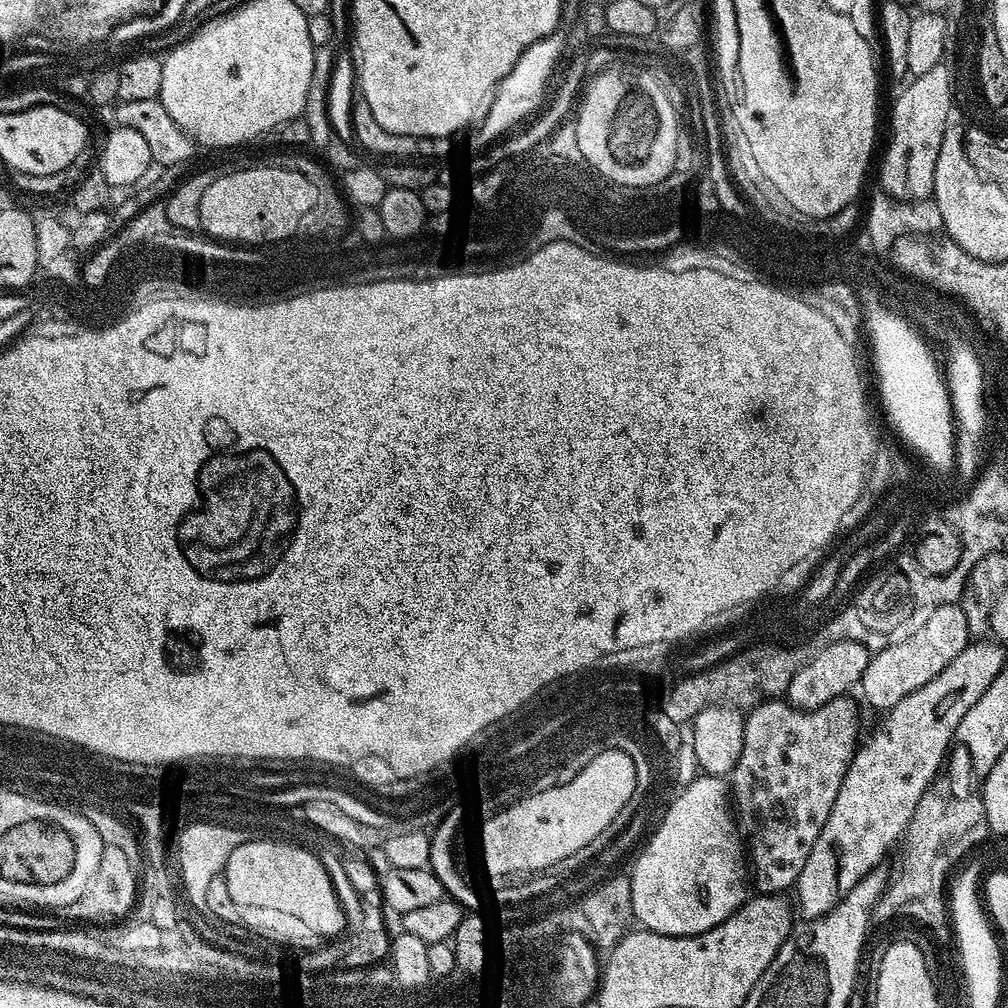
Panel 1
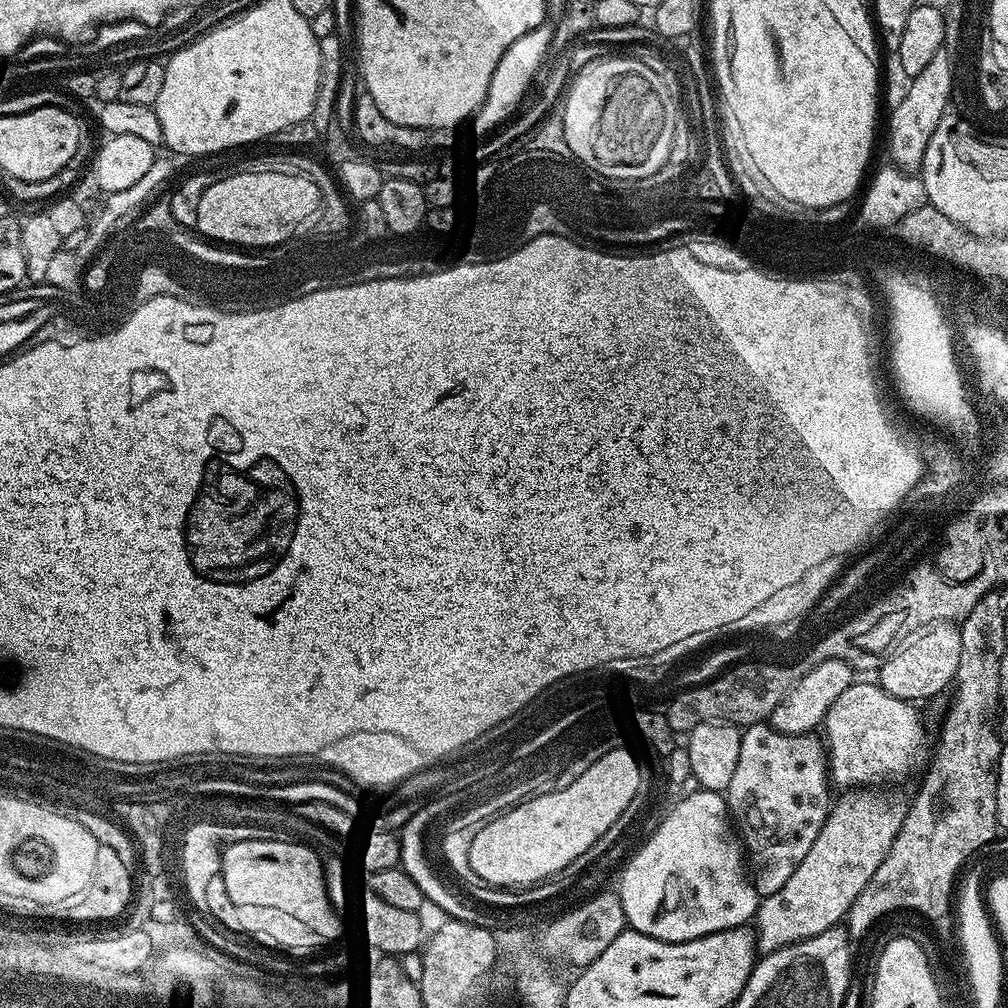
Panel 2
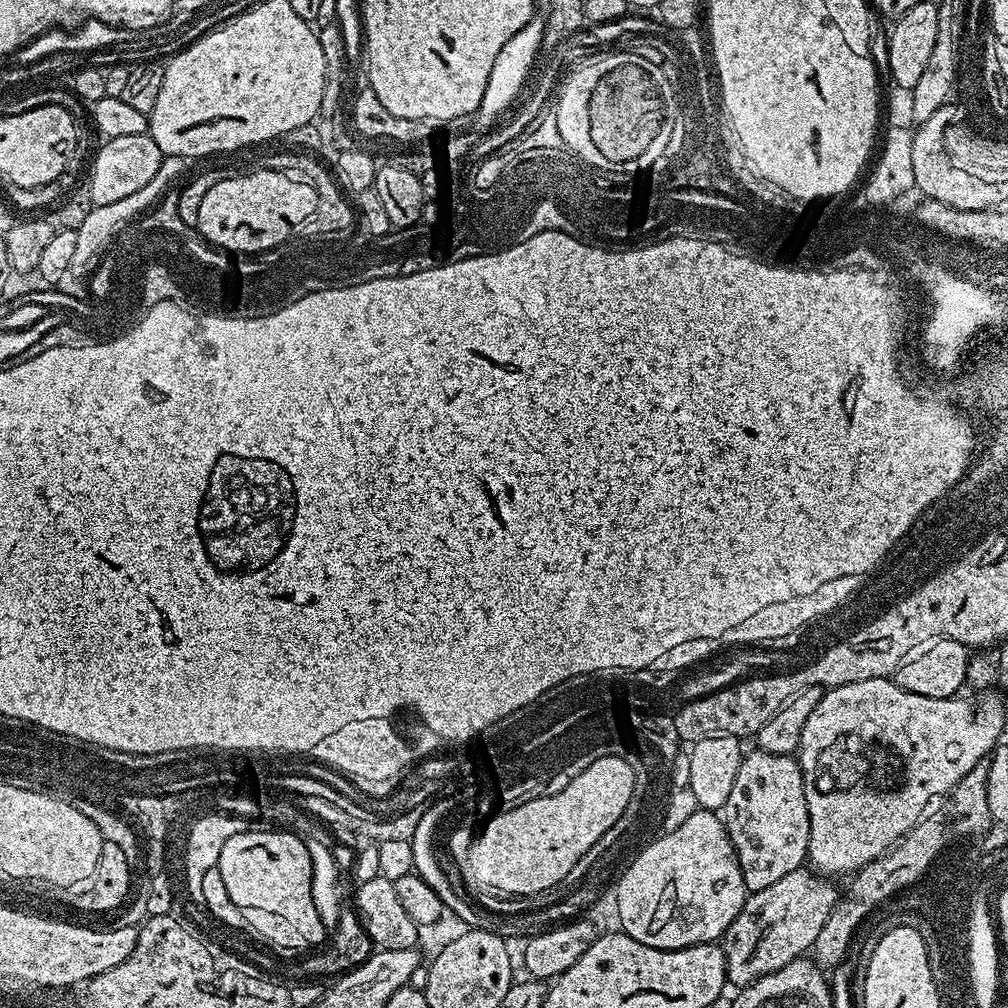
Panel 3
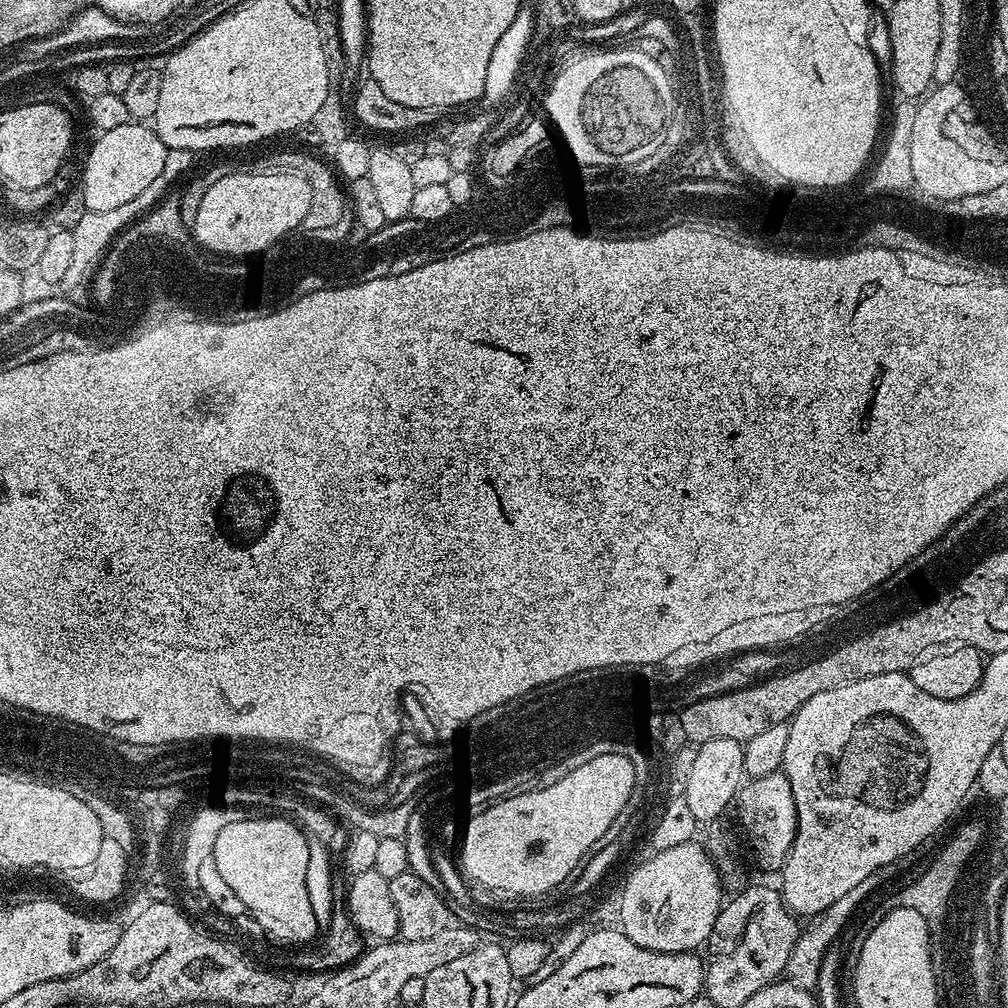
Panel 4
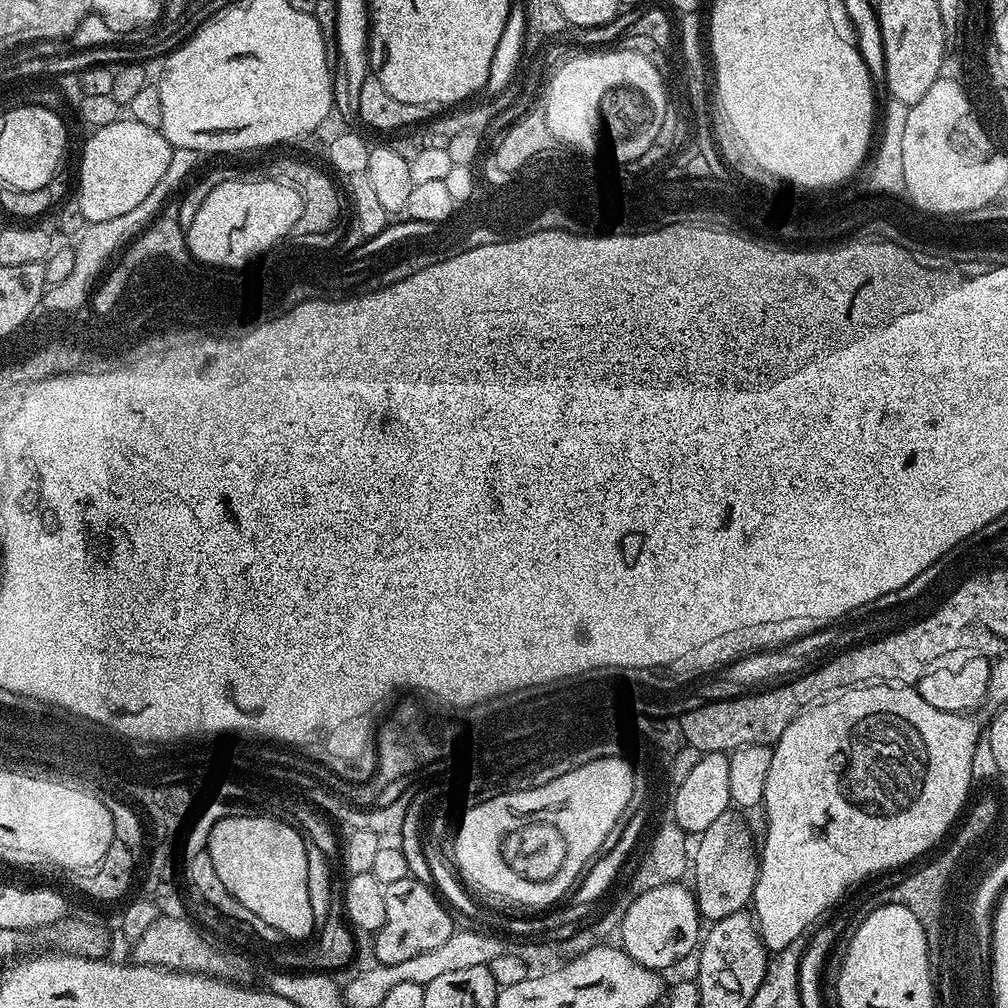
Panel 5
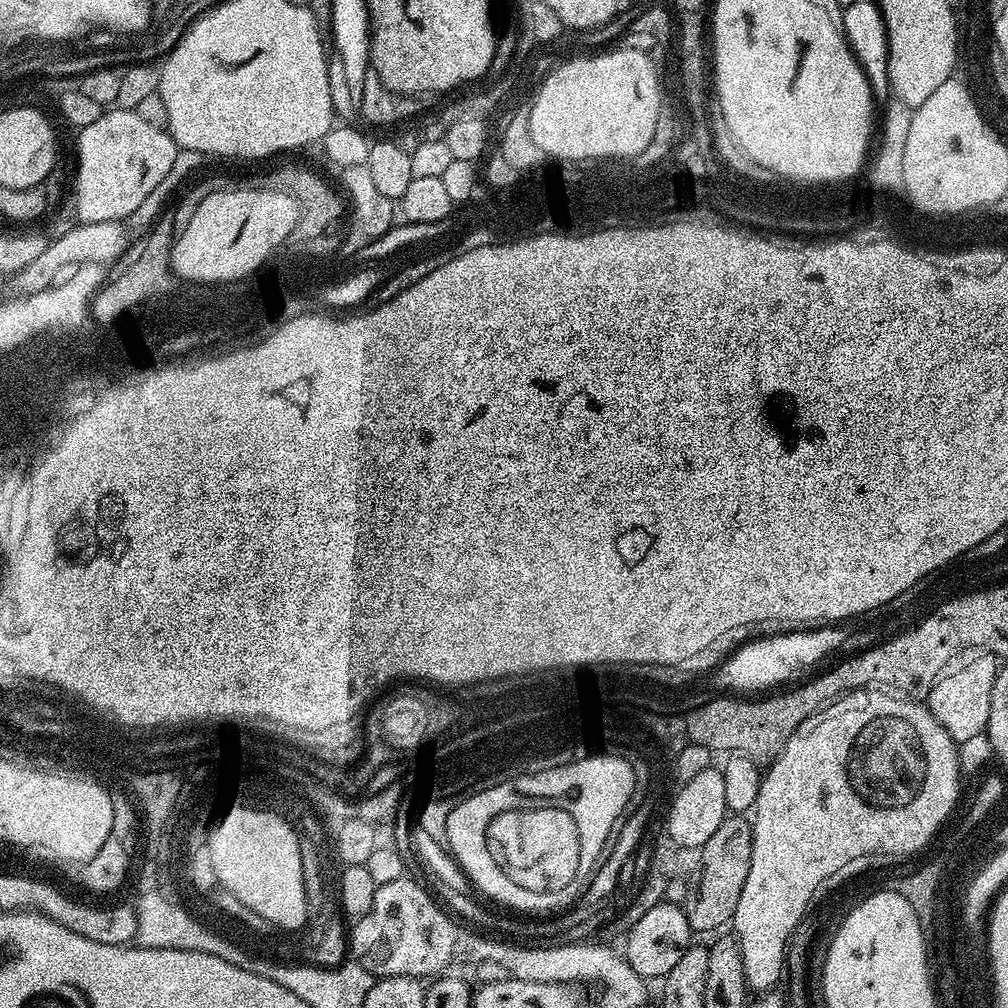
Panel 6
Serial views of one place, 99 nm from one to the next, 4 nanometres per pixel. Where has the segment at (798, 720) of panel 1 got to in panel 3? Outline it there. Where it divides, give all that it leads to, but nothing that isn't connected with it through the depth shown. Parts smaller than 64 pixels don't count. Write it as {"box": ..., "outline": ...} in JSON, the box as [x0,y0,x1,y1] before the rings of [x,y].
{"box":[722,751,810,893],"outline":[[[749,751],[740,763],[730,798],[724,803],[722,819],[749,893],[766,890],[766,886],[774,886],[778,878],[786,878],[786,874],[805,867],[810,842],[810,810],[806,810],[799,759],[795,755]]]}

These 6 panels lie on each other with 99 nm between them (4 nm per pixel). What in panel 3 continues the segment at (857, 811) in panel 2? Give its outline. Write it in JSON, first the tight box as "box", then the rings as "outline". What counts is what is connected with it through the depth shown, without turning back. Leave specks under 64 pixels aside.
{"box":[722,867,838,989],"outline":[[[807,867],[786,874],[786,878],[778,878],[774,886],[766,886],[766,890],[751,893],[744,901],[742,910],[738,910],[738,918],[730,922],[722,937],[722,947],[728,971],[727,983],[736,984],[737,989],[746,988],[758,978],[770,974],[774,970],[782,970],[790,962],[801,959],[813,946],[822,926],[826,926],[826,918],[834,910],[838,892],[831,888],[827,879],[821,878],[815,871]]]}

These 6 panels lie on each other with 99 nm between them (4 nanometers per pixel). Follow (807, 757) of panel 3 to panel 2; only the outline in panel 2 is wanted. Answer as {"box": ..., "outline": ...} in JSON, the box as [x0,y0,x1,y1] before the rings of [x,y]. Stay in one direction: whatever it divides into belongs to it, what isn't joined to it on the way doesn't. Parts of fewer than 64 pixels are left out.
{"box":[822,682,930,790],"outline":[[[853,682],[848,689],[830,706],[822,725],[822,739],[828,754],[828,770],[830,780],[840,790],[851,790],[865,786],[883,786],[896,784],[907,778],[918,768],[923,769],[930,754],[930,740],[924,729],[924,720],[915,703],[911,700],[894,698],[894,694],[886,694],[879,683],[860,684]]]}

